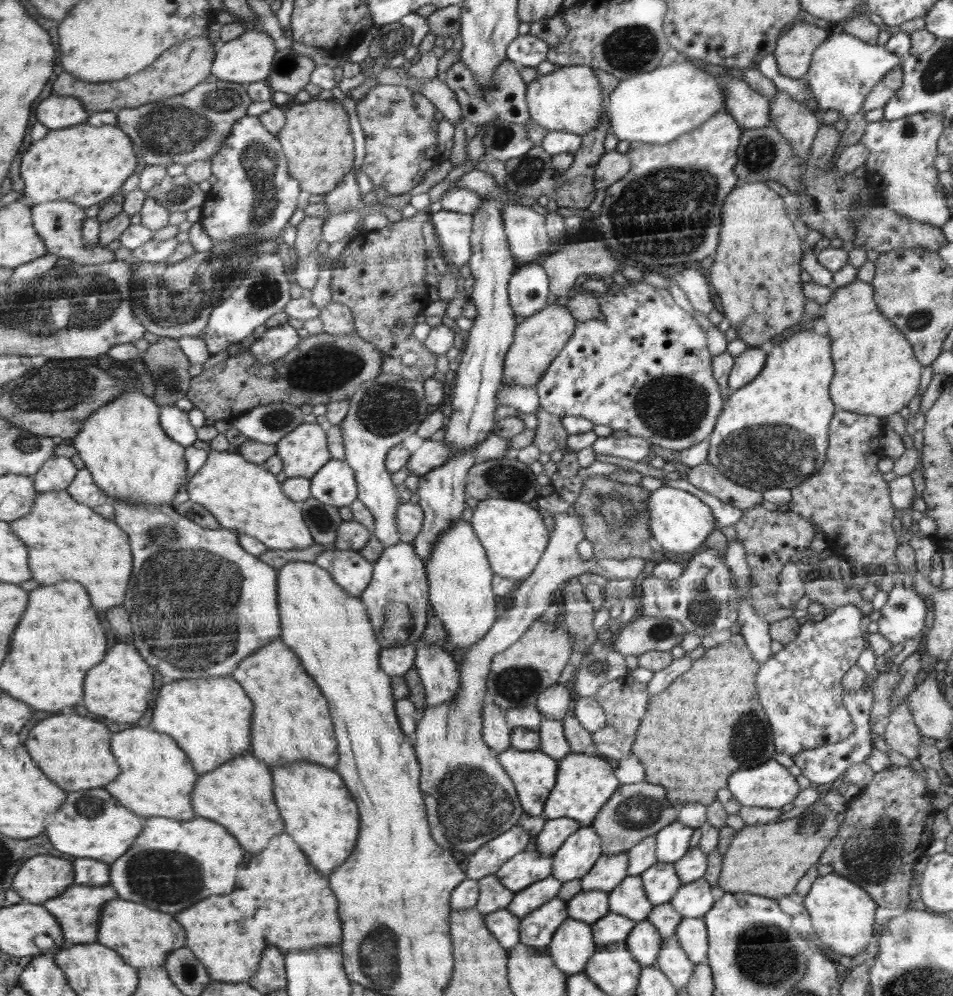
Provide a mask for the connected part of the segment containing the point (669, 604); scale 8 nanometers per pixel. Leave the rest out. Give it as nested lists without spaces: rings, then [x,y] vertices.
[[[706,547],[692,554],[688,565],[683,567],[677,579],[660,579],[654,575],[642,583],[641,614],[678,620],[686,629],[702,639],[704,636],[719,638],[737,620],[738,597],[732,587],[729,568],[720,559],[720,550]]]

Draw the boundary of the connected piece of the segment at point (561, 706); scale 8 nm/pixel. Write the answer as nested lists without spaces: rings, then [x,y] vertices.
[[[561,682],[540,692],[534,706],[546,719],[563,720],[566,716],[571,715],[568,710],[570,702],[572,702],[572,694],[564,682]]]

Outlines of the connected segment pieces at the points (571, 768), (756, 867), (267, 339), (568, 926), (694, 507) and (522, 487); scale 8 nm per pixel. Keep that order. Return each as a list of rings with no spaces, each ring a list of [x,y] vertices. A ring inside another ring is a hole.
[[[587,751],[584,753],[570,753],[558,760],[556,784],[550,791],[543,815],[547,819],[572,818],[581,827],[591,827],[594,818],[600,813],[602,806],[620,786],[614,774],[614,769],[603,756]]]
[[[826,801],[810,806],[794,818],[747,825],[736,833],[724,853],[718,884],[726,893],[753,892],[779,899],[794,893],[796,882],[819,863],[836,834],[842,816],[829,810]]]
[[[284,324],[264,332],[262,338],[247,343],[252,357],[260,365],[272,364],[295,351],[301,343],[298,330],[290,324]]]
[[[568,917],[554,932],[549,947],[551,956],[556,956],[556,964],[560,964],[560,968],[571,976],[586,970],[588,959],[596,952],[595,943],[590,924]]]
[[[665,484],[652,491],[650,508],[652,532],[661,544],[663,554],[692,553],[718,526],[714,512],[710,512],[710,506],[706,506],[700,498],[686,490],[678,490]]]
[[[503,456],[481,464],[475,464],[471,468],[467,479],[466,491],[472,498],[479,501],[492,498],[502,498],[506,500],[521,500],[533,505],[533,501],[539,498],[540,476],[532,472],[532,468],[518,461],[514,456]]]

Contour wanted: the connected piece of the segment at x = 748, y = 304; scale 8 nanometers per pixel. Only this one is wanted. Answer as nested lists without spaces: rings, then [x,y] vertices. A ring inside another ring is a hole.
[[[752,181],[736,188],[736,192],[732,192],[732,196],[728,196],[728,204],[724,204],[724,240],[720,240],[720,252],[716,254],[716,260],[710,268],[710,280],[712,280],[712,286],[714,286],[718,298],[721,300],[724,317],[730,321],[731,327],[738,332],[738,339],[743,340],[748,349],[760,347],[762,344],[778,337],[778,334],[784,332],[786,328],[789,329],[794,324],[798,325],[798,322],[803,320],[802,310],[804,310],[805,294],[802,294],[802,284],[800,284],[800,260],[803,260],[804,254],[802,254],[802,240],[800,240],[798,232],[794,230],[792,219],[784,208],[784,202],[782,202],[780,194],[776,194],[764,181]]]

